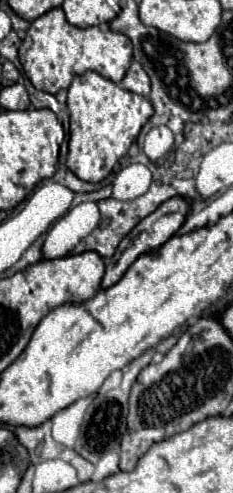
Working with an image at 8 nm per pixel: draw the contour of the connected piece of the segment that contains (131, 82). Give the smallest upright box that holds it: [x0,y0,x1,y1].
[122,62,150,96]

